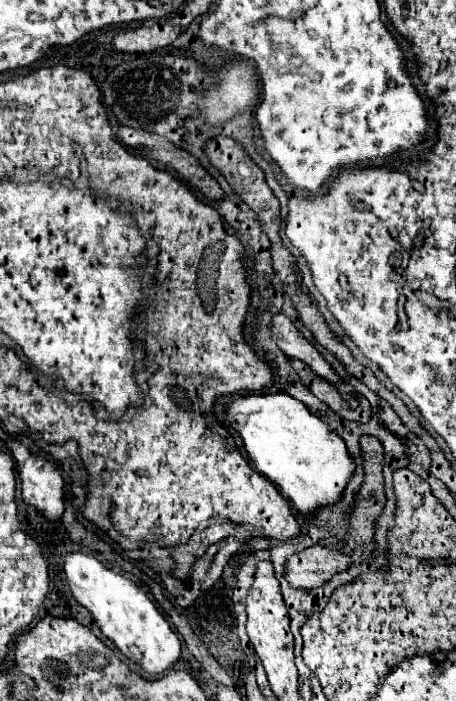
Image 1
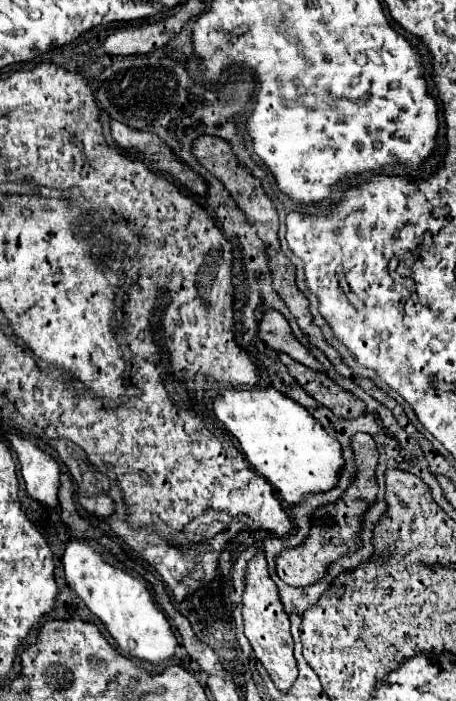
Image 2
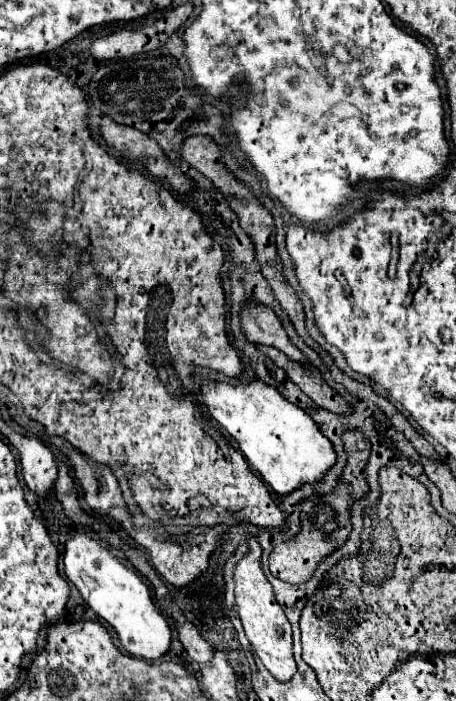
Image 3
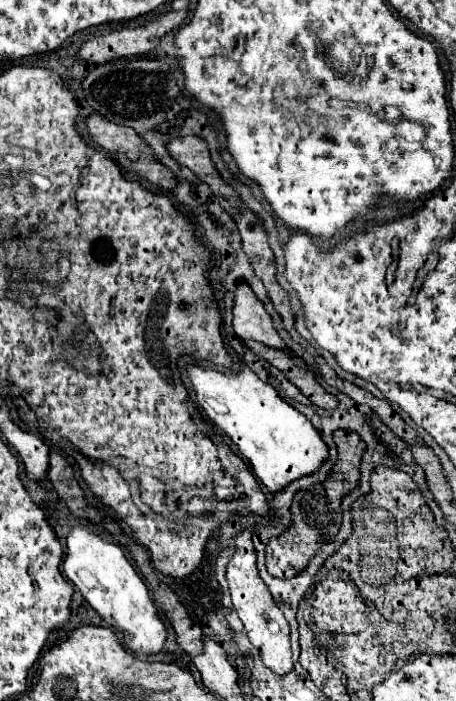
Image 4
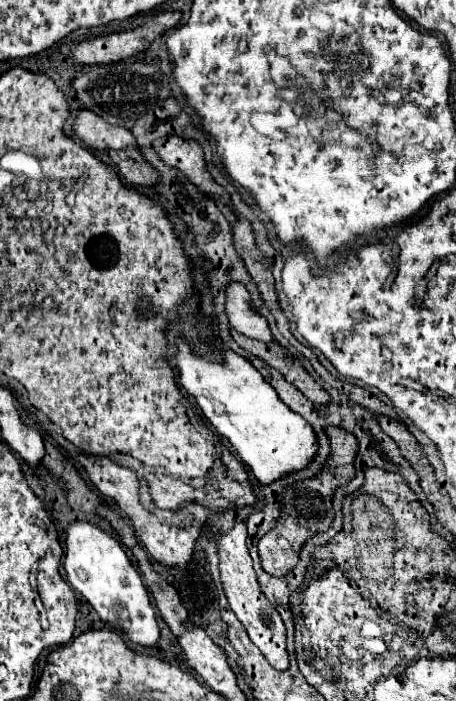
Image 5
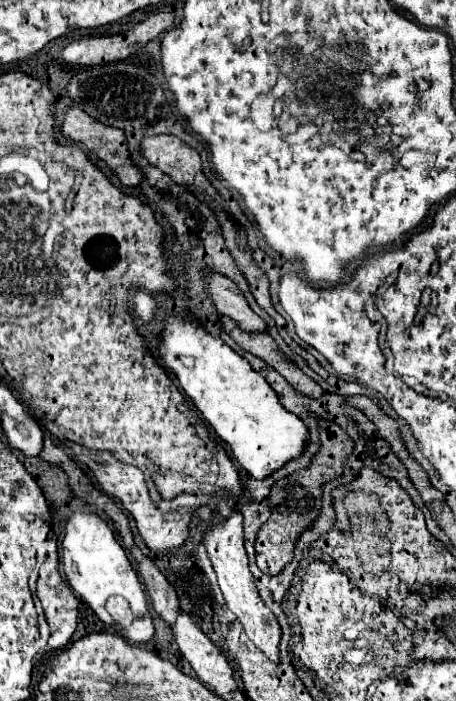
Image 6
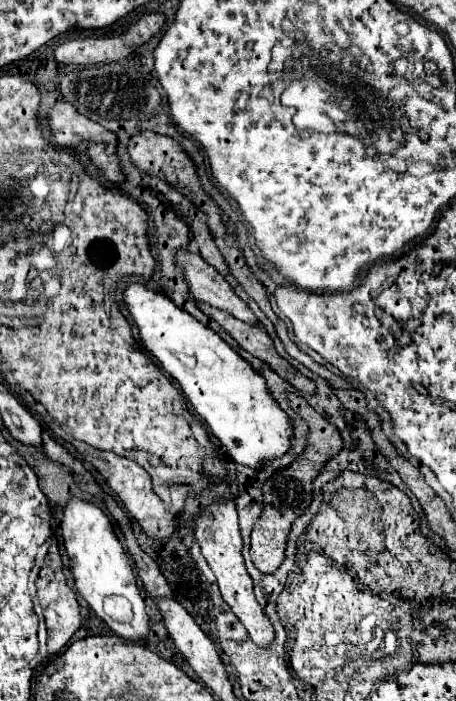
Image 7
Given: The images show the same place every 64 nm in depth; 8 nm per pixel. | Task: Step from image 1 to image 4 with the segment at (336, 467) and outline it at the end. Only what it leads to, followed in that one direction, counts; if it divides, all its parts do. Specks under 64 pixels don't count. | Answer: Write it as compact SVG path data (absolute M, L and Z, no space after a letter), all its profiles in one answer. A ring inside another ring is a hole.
M188 364L186 376L206 416L230 436L238 446L240 456L252 466L254 476L270 492L278 492L288 482L312 474L326 460L328 448L310 420L286 404L278 392L270 384L262 382L246 364L240 364L236 374Z

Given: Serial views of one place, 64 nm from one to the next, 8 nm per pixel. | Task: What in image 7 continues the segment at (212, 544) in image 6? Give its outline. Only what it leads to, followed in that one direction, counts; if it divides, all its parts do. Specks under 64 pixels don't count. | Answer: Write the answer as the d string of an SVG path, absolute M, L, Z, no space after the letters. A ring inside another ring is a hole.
M234 500L212 502L206 508L202 508L202 512L194 518L194 536L196 536L196 542L200 544L202 556L206 558L210 570L214 572L214 576L218 580L224 602L240 618L240 622L248 630L252 642L258 646L268 646L274 638L274 630L272 630L270 620L264 616L260 604L256 602L254 594L252 594L252 578L246 572L244 558L242 558L242 538L240 538L240 526L238 526L238 514L234 508Z

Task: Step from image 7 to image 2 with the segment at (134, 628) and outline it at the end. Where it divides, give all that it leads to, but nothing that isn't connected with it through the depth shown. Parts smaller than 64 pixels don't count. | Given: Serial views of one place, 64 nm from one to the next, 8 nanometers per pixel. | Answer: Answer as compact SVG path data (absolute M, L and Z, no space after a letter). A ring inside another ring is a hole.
M72 540L66 546L62 564L68 586L106 624L110 636L118 642L122 652L150 664L160 664L174 656L174 650L178 646L176 636L170 628L168 618L156 608L148 588L128 572L104 562L92 540Z

